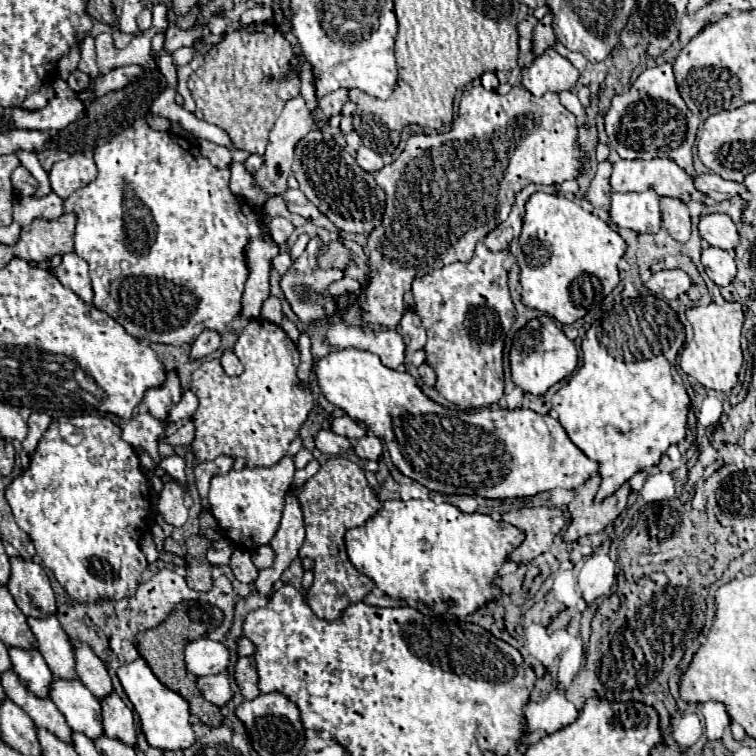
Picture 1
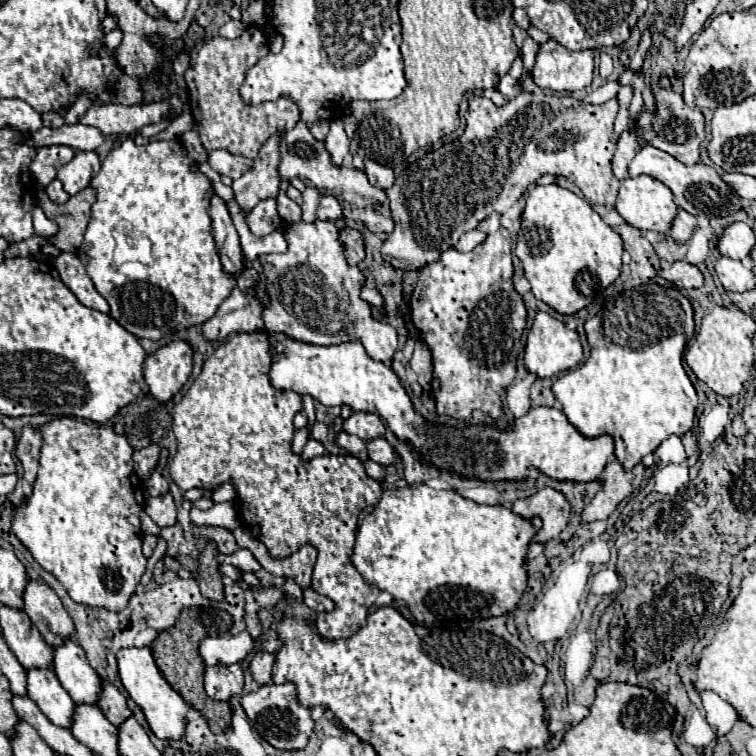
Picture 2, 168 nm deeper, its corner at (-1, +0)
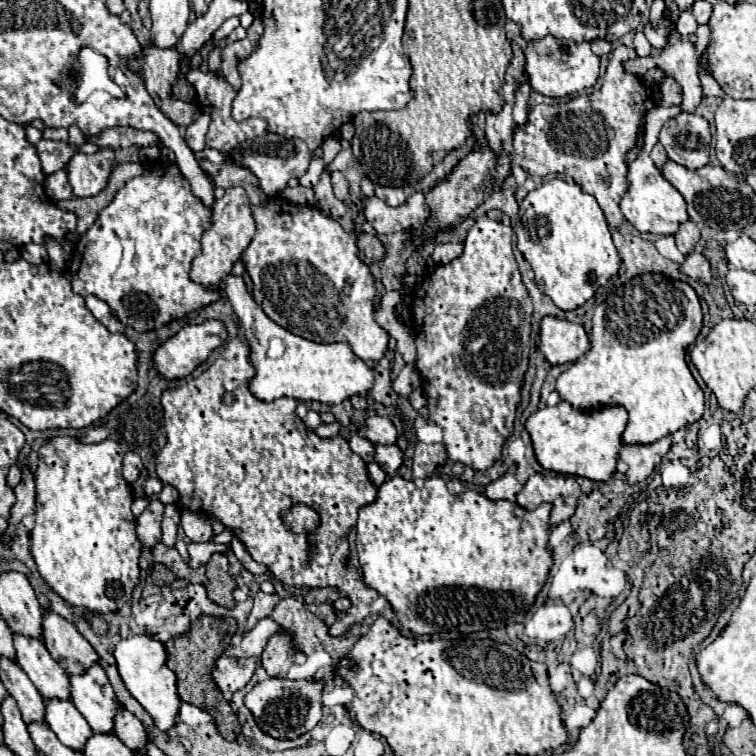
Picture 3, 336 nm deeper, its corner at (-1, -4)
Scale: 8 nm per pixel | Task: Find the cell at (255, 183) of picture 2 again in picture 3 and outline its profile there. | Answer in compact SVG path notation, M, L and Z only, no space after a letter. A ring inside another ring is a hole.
M231 187L225 191L225 195L215 201L211 225L201 237L201 253L193 259L189 277L199 283L205 289L219 289L225 281L225 277L231 273L233 263L241 257L241 253L247 249L251 237L255 233L255 221L251 215L251 201L243 187Z

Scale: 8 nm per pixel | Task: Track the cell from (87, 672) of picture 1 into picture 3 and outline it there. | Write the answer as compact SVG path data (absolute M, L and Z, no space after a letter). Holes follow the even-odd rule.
M121 709L121 713L115 717L115 733L121 737L121 741L125 741L125 745L129 745L131 751L145 753L145 741L149 741L147 731L133 713Z

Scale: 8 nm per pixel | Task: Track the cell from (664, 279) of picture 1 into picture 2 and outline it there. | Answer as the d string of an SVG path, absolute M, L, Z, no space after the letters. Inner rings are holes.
M677 261L671 265L665 265L659 273L659 277L663 277L665 281L673 283L677 289L693 289L693 287L701 287L703 285L703 275L701 271L685 261Z

